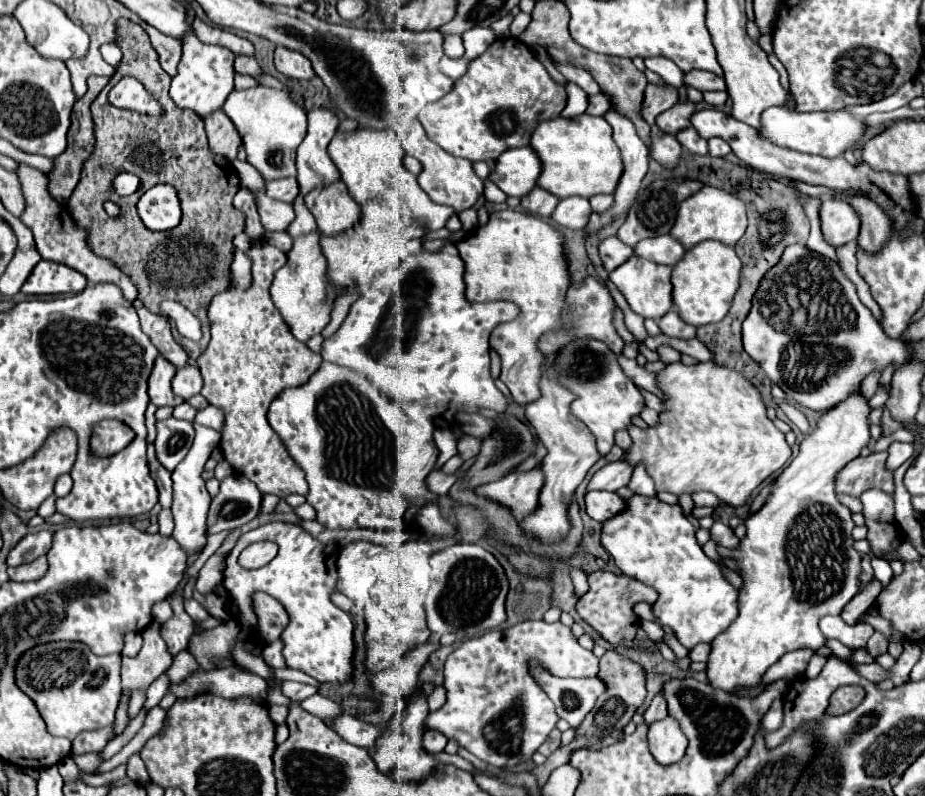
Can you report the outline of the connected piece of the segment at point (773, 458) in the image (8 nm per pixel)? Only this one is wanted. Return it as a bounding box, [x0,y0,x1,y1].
[625,363,791,507]

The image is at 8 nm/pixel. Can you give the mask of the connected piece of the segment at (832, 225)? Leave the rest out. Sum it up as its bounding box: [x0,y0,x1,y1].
[819,197,859,247]

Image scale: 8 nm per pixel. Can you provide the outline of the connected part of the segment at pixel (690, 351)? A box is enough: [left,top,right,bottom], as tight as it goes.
[647,335,713,361]

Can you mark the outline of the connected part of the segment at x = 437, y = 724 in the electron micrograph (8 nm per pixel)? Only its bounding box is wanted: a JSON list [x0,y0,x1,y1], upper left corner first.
[425,621,599,769]

